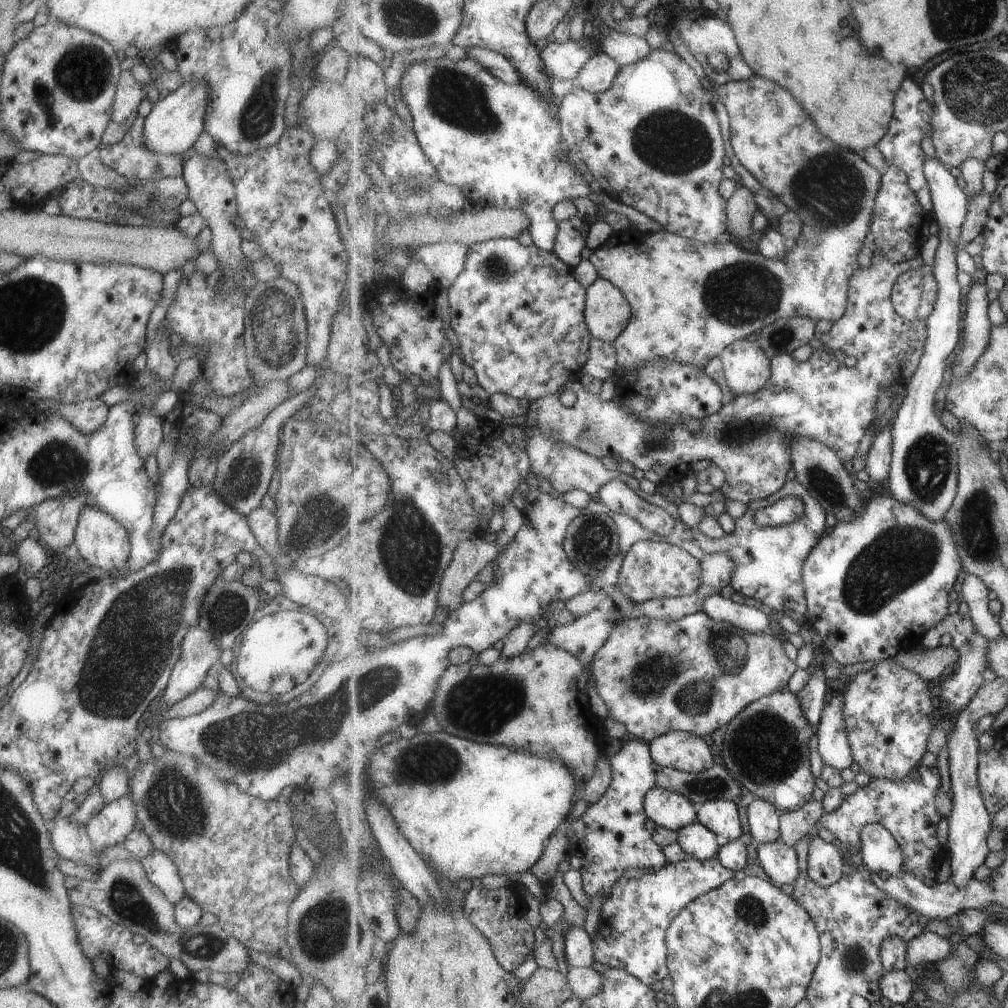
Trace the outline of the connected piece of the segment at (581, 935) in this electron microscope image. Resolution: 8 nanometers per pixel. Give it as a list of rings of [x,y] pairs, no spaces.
[[[581,926],[566,927],[564,952],[570,968],[590,967],[596,961],[593,938]]]

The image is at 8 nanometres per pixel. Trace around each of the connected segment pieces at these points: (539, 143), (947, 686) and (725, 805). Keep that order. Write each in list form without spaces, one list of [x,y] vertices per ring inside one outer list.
[[[469,57],[460,61],[453,62],[449,58],[438,58],[437,60],[424,60],[415,62],[402,75],[399,81],[399,90],[401,99],[406,104],[412,118],[413,129],[417,138],[422,144],[425,154],[432,160],[433,166],[438,170],[441,180],[450,185],[457,185],[464,193],[474,198],[476,202],[483,202],[489,207],[511,207],[512,209],[525,210],[532,221],[531,228],[528,231],[529,237],[534,240],[534,244],[546,251],[553,251],[556,246],[556,236],[560,231],[559,223],[555,223],[553,218],[553,208],[562,200],[574,199],[578,196],[593,198],[593,191],[589,183],[585,181],[583,174],[580,174],[576,167],[573,167],[569,158],[566,141],[562,132],[560,116],[558,115],[559,107],[553,105],[548,99],[540,97],[533,89],[523,82],[506,83],[499,80],[489,69]]]
[[[953,613],[947,615],[941,623],[933,627],[931,631],[927,632],[922,641],[922,646],[927,649],[934,649],[940,645],[939,638],[943,634],[951,636],[951,646],[959,651],[960,657],[955,665],[949,667],[953,672],[945,675],[945,678],[939,682],[939,701],[942,703],[940,706],[945,708],[948,714],[957,714],[967,708],[967,705],[975,698],[977,691],[985,682],[981,678],[981,672],[988,666],[986,656],[986,646],[990,641],[988,638],[981,636],[974,628],[974,620],[968,616],[961,616],[961,614]]]
[[[711,799],[704,802],[699,806],[698,821],[730,841],[743,836],[739,808],[731,799]]]

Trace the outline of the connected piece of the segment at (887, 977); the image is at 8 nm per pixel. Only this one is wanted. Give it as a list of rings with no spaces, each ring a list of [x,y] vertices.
[[[909,970],[886,972],[880,980],[883,996],[889,1004],[906,1005],[912,1000],[916,989],[915,975]]]

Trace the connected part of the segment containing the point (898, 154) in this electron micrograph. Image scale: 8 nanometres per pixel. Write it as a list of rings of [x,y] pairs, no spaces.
[[[907,78],[905,84],[901,86],[901,92],[897,94],[897,104],[895,104],[895,120],[890,124],[888,133],[877,142],[878,150],[883,154],[887,166],[897,166],[908,173],[908,181],[916,192],[917,198],[923,205],[923,208],[934,214],[934,202],[932,188],[929,186],[926,174],[924,173],[925,150],[921,142],[925,136],[933,134],[933,117],[936,111],[933,102],[929,102],[921,84],[915,82],[913,78]]]

